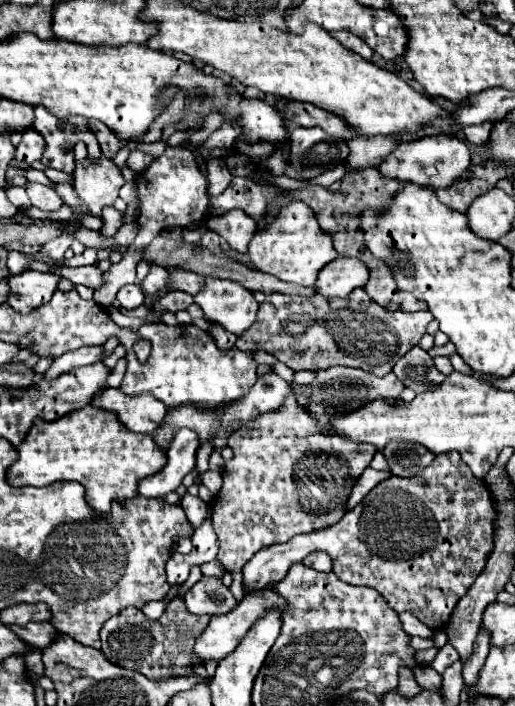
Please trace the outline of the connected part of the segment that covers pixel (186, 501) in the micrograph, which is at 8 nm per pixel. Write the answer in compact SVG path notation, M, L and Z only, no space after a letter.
M186 494L186 496L180 500L180 506L184 508L186 518L188 518L188 522L190 522L192 528L198 528L198 526L208 518L208 506L206 506L198 496Z

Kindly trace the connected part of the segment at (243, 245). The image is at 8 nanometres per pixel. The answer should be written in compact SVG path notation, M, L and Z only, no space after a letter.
M230 210L230 214L222 214L222 218L208 218L208 228L220 234L234 250L246 252L248 242L256 230L256 222L246 218L242 210Z

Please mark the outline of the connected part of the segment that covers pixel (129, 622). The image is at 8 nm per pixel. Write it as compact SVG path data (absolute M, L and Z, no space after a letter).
M126 608L114 618L110 618L102 630L102 654L106 660L116 664L126 664L132 670L138 670L146 678L166 678L170 674L174 676L186 676L194 672L194 666L198 666L202 660L194 654L194 642L196 638L206 630L210 622L210 616L196 616L188 610L174 610L166 608L166 612L158 620L150 620L142 610Z

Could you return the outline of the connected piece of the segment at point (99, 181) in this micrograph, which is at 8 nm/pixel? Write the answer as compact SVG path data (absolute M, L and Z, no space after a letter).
M104 156L96 164L88 164L86 160L82 160L74 168L74 188L76 188L76 194L88 206L88 210L90 210L92 216L100 218L102 216L102 208L114 204L114 200L118 198L118 190L122 188L122 184L124 184L122 172L116 168L116 164L112 160L108 160Z

